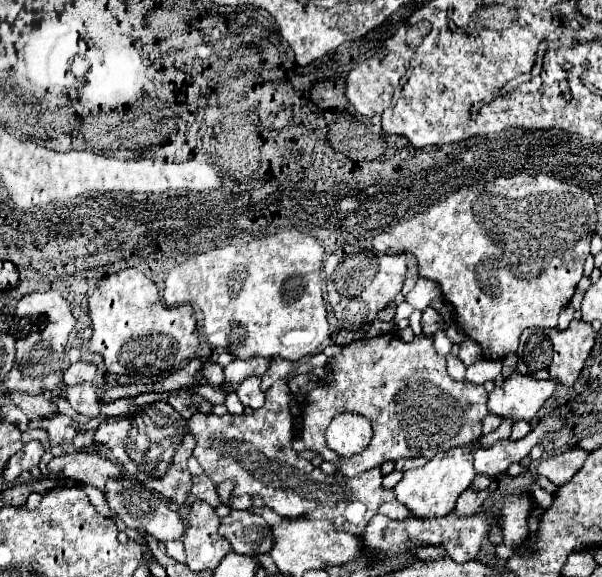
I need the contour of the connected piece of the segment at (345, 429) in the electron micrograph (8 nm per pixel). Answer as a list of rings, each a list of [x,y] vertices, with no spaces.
[[[342,413],[336,417],[326,430],[326,441],[330,449],[338,455],[348,457],[352,453],[360,453],[368,447],[372,437],[372,425],[366,417],[356,413]]]

